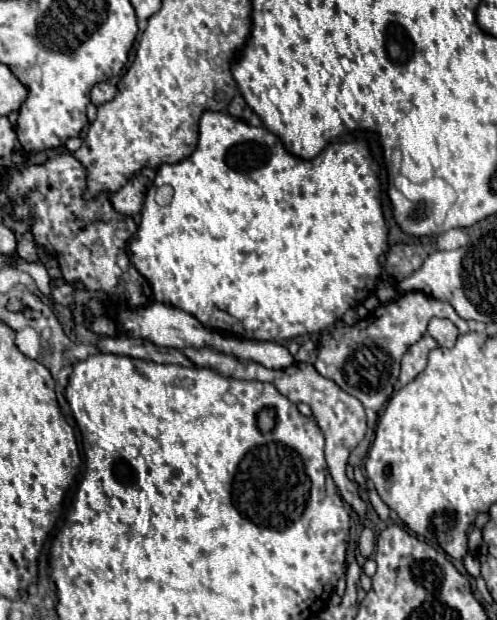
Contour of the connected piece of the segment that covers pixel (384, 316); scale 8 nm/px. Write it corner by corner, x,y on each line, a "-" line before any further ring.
411,291
411,293
399,295
397,299
393,299
389,303
383,303
375,311
371,311
363,321
359,321
351,327
327,331
319,337
319,341
317,341
319,353
317,353
315,369
323,377
335,381
343,391
357,397
367,411
367,435
351,453
351,457
349,457
351,467
361,465
367,455
367,449
375,435
377,415
393,393
393,387
399,377
399,361
401,361
405,349
409,349
409,345
417,343
425,335
429,319
439,317
439,315
443,315
445,319
451,319
459,327
461,333
469,333
467,323
455,313
455,309
449,303
437,301
421,291

